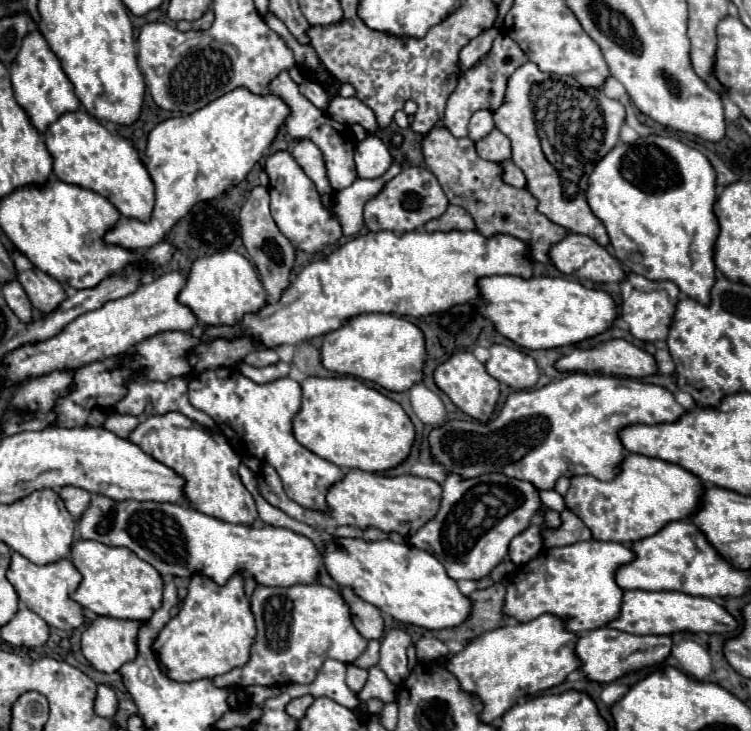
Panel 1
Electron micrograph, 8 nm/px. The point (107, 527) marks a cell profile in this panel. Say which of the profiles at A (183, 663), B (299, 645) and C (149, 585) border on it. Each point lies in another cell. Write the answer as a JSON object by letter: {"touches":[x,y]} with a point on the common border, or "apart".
{"A":{"touches":[214,581]},"B":{"touches":[286,586]},"C":{"touches":[126,548]}}

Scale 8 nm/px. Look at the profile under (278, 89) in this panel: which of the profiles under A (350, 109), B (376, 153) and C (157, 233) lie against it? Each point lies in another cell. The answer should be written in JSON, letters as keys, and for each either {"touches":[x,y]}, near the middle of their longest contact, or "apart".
{"A":{"touches":[337,120]},"B":{"touches":[354,161]},"C":{"touches":[285,103]}}

